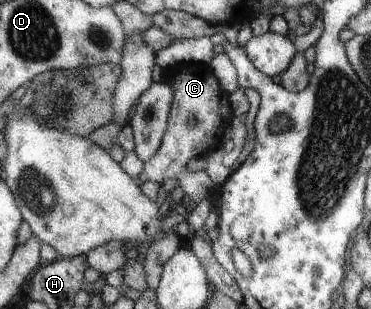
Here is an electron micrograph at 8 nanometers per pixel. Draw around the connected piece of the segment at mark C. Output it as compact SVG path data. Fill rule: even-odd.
M183 64L172 68L166 73L165 80L173 89L167 128L156 155L143 163L143 172L136 181L139 185L147 181L161 184L165 179L174 178L179 181L185 194L197 204L208 198L214 186L213 181L205 171L188 171L186 163L191 157L204 156L211 149L223 145L221 137L231 125L232 108L228 102L228 94L214 76L209 64ZM190 117L198 122L186 122Z

